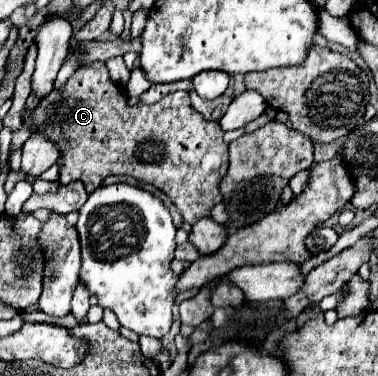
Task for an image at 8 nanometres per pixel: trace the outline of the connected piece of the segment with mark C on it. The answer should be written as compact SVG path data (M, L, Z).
M97 61L79 67L61 91L51 91L33 111L33 115L23 115L23 119L31 119L33 131L43 133L59 145L61 185L67 185L71 181L83 181L85 189L93 193L109 175L131 175L161 189L177 205L179 213L189 225L193 225L201 217L211 217L211 207L223 201L219 183L225 177L229 163L227 143L223 141L225 131L219 127L219 123L205 121L191 107L187 91L169 93L161 101L150 105L139 102L135 107L129 107L127 93L111 81L105 63Z

